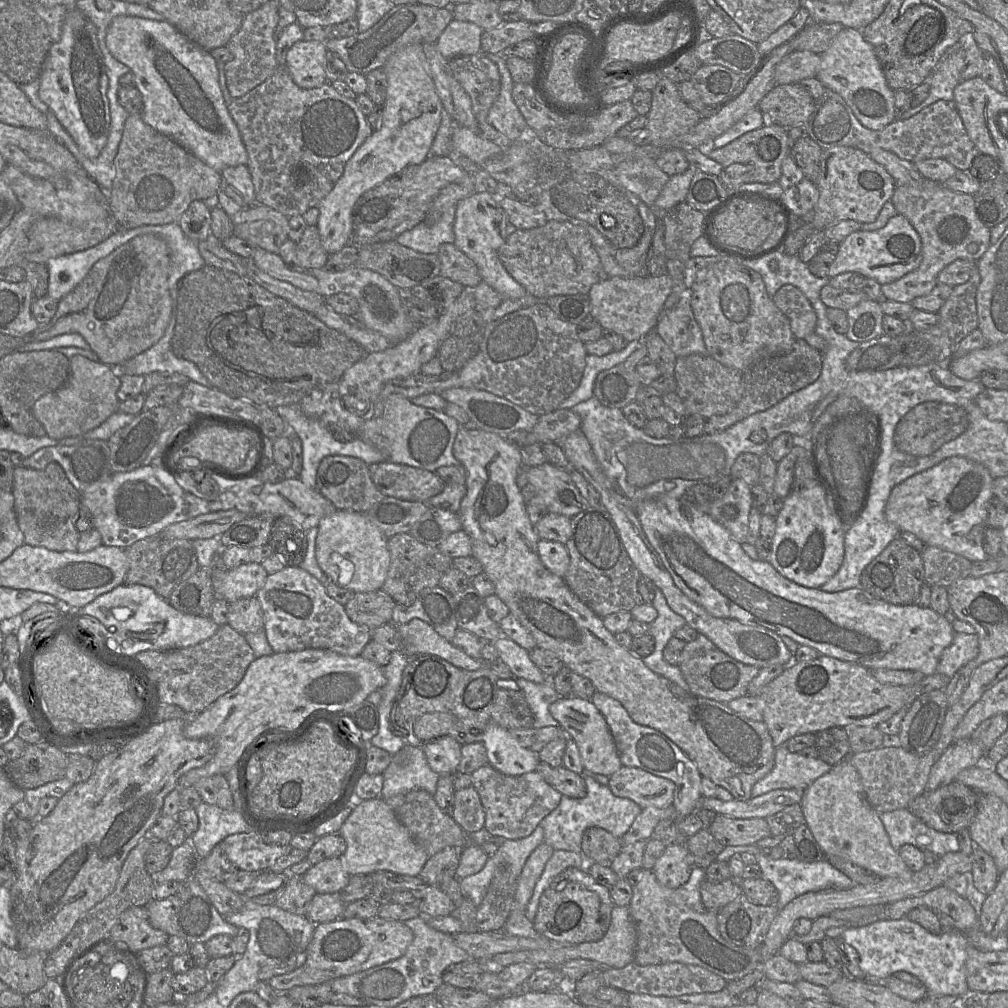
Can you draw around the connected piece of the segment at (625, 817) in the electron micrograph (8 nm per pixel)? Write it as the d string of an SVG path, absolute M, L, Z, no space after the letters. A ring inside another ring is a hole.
M584 773L587 794L584 798L570 798L562 795L560 804L548 814L539 825L544 830L544 843L550 845L554 852L535 884L533 894L526 907L525 915L532 923L535 919L539 899L554 878L570 867L585 869L586 860L582 855L582 835L590 827L599 827L609 831L615 837L621 838L629 830L642 808L634 801L615 796L609 786L609 777L595 773Z

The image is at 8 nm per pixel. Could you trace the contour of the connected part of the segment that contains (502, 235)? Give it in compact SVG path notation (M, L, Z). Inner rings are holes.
M486 191L475 192L458 202L453 225L454 244L476 264L482 280L504 299L520 299L527 295L526 289L507 272L498 257L498 250L509 234L509 226L499 197Z

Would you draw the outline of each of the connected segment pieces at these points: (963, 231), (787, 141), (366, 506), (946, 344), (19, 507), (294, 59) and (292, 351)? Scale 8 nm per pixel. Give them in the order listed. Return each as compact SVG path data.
M922 177L917 183L897 186L892 195L891 202L897 214L903 215L919 234L921 238L921 261L916 269L905 274L900 279L881 285L884 299L909 303L917 297L927 295L938 284L937 276L945 266L956 259L978 261L991 245L990 228L984 225L978 218L973 195L952 191L942 183Z
M765 117L763 127L743 134L724 147L714 148L708 152L708 157L722 166L723 170L718 178L727 193L743 184L770 184L779 181L782 163L787 155L791 154L793 145L788 129L769 123Z
M350 456L324 457L317 470L316 489L338 510L367 512L385 498L371 479L369 466L362 460Z
M976 264L969 280L964 284L954 286L948 299L937 311L939 319L936 326L930 330L914 331L917 336L930 343L930 349L925 352L919 364L941 363L945 360L951 360L960 341L978 328L976 293L979 283L980 273Z
M51 462L42 470L15 467L12 493L18 525L26 544L57 552L77 551L80 532L76 520L81 493L70 483L58 463Z
M301 40L286 55L285 67L294 82L301 88L311 89L327 83L326 43Z
M207 264L178 283L178 316L171 348L177 357L199 368L210 388L274 409L300 403L315 389L338 382L346 370L367 354L359 344L328 327L313 313L271 293L253 279Z

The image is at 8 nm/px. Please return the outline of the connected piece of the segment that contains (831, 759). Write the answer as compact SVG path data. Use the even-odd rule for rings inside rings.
M834 727L816 733L815 745L818 758L830 766L848 760L851 753L847 729Z

